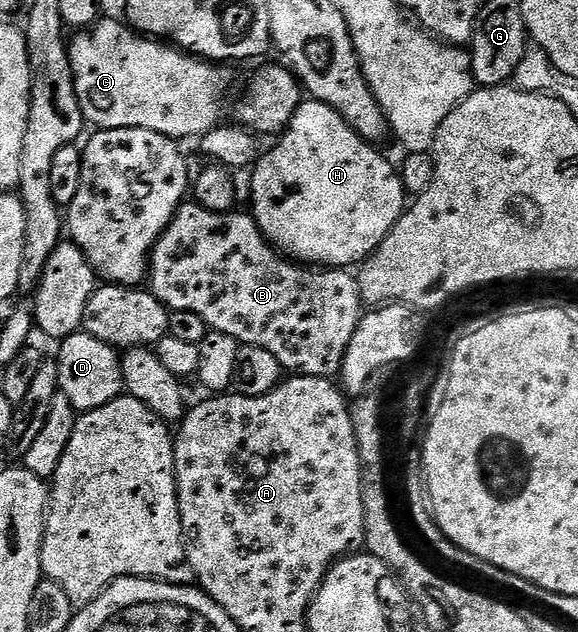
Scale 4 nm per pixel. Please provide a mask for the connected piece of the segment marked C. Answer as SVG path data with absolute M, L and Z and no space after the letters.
M106 16L99 17L89 32L75 33L68 45L76 96L80 100L83 119L89 125L91 122L91 127L100 130L148 128L175 140L198 140L223 121L222 105L230 90L230 74L225 65L211 65L209 61L185 53L165 41L135 32L125 21L117 22Z

